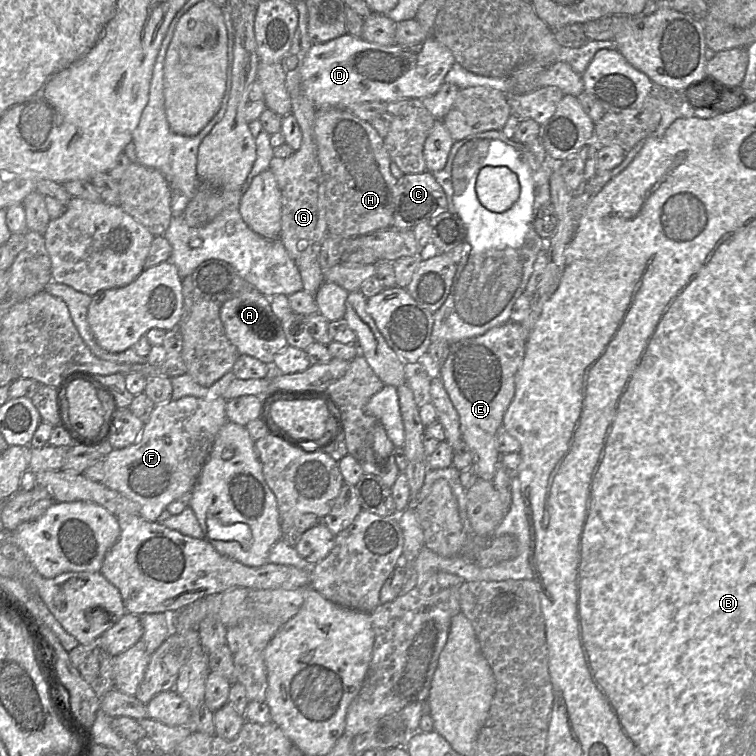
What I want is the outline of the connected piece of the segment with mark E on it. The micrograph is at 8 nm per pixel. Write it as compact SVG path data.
M509 321L483 335L457 341L450 344L447 359L439 370L439 377L459 415L462 440L474 455L479 478L485 480L493 480L500 465L502 455L497 449L497 432L503 428L504 414L515 395L515 376L524 360L528 335L521 323Z

